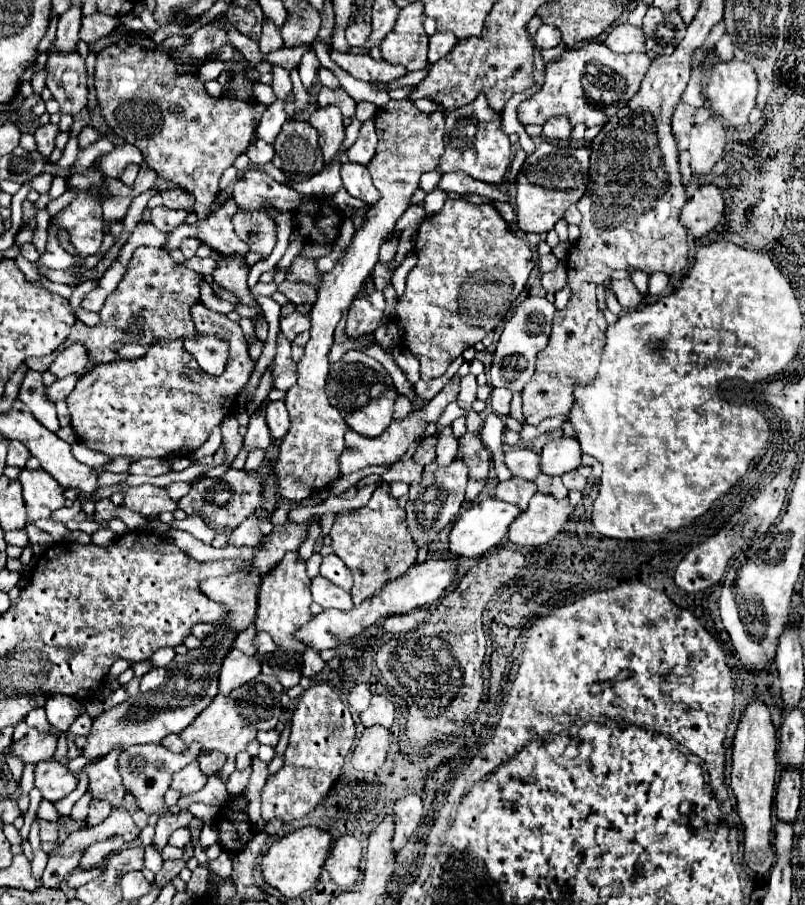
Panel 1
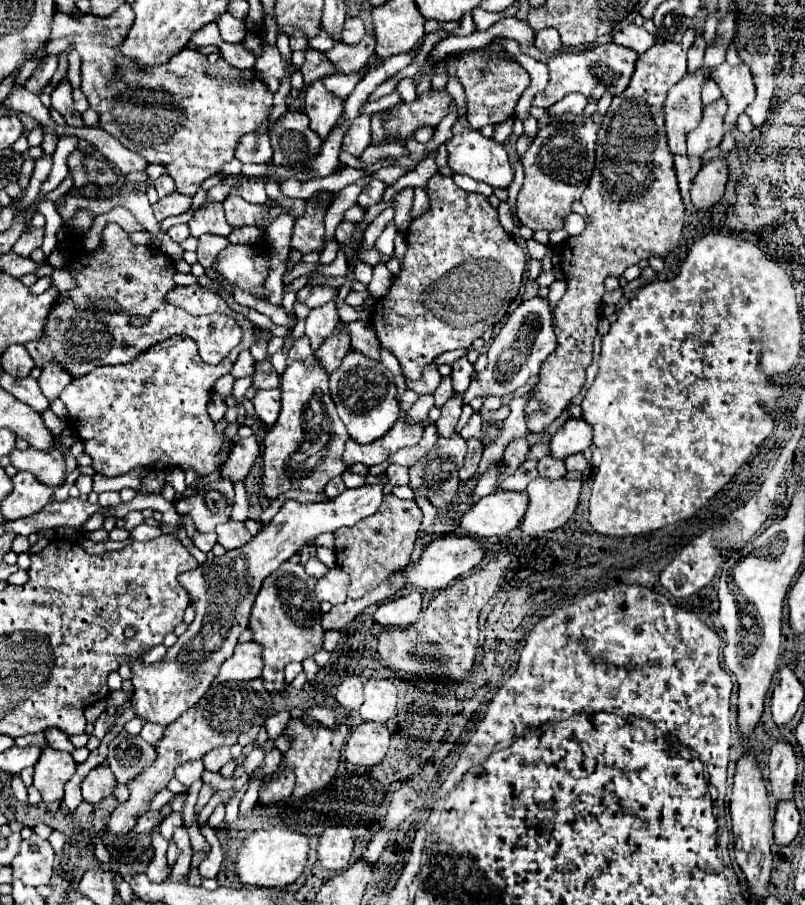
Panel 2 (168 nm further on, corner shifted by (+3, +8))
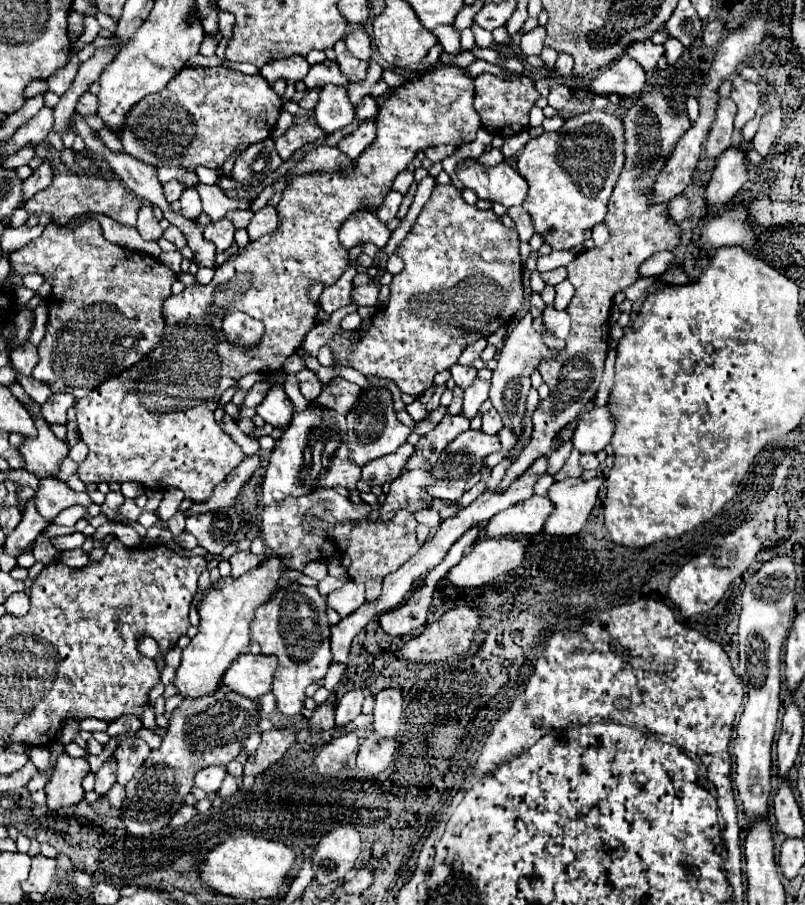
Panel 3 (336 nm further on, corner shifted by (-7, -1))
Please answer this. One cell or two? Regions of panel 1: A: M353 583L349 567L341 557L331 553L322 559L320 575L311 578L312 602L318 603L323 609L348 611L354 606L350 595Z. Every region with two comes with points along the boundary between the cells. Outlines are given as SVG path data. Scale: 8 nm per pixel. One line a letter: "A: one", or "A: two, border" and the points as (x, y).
A: two, border (320, 574), (335, 584), (349, 594)

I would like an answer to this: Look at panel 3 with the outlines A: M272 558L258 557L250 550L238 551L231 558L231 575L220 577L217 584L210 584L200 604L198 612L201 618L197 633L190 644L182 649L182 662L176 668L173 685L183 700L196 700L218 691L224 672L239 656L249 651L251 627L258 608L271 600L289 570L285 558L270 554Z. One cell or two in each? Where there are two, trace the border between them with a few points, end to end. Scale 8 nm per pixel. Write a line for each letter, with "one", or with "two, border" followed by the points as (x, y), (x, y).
A: two, border (262, 558), (259, 563), (239, 576), (231, 575)

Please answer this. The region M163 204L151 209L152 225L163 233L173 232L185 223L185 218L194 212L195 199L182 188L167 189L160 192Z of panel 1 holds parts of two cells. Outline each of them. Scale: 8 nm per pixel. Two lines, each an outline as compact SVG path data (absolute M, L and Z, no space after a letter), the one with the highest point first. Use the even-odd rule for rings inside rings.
M182 188L167 189L160 192L165 207L173 210L181 210L194 212L195 199L191 194L186 193Z
M159 205L151 209L151 221L152 225L162 231L163 233L173 232L177 226L185 223L185 218L189 215L189 211L173 210L165 205Z

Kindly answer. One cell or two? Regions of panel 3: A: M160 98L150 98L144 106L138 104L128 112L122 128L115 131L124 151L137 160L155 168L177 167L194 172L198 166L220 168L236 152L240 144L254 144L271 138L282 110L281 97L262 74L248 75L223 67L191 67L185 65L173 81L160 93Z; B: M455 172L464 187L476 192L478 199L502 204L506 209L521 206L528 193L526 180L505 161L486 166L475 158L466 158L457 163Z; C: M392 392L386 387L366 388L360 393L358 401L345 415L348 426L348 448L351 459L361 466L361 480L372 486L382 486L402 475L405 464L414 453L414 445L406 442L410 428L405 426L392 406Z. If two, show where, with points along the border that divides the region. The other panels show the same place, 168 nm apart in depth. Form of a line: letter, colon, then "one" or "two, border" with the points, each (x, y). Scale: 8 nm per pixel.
A: one
B: one
C: two, border (406, 442), (402, 443), (390, 454), (370, 459), (361, 466)

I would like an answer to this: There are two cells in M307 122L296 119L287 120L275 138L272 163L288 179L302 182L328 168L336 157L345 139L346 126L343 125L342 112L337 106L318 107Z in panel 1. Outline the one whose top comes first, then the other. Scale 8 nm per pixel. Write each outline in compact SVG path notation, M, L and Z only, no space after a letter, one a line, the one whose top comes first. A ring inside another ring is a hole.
M337 106L318 107L308 123L318 131L318 144L324 157L324 168L328 168L336 157L345 139L346 126L343 125L342 112Z
M288 119L272 145L273 165L292 181L302 182L317 175L324 168L318 138L318 131L311 124Z

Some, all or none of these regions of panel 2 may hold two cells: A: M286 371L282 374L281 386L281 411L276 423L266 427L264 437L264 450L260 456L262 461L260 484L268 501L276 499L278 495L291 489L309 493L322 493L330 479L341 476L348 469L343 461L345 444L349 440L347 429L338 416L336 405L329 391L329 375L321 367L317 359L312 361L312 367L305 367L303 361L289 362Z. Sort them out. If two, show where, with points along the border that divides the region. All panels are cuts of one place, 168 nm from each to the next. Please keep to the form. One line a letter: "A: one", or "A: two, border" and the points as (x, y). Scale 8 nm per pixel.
A: one

